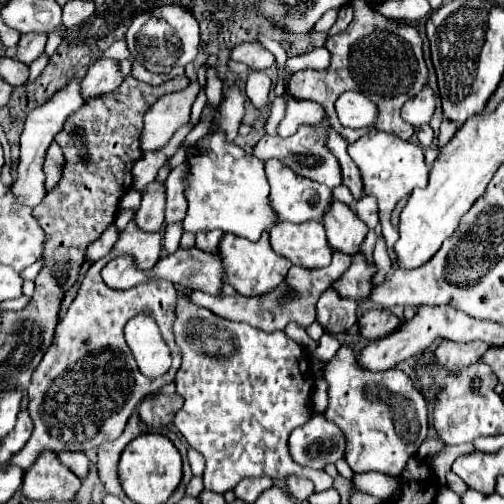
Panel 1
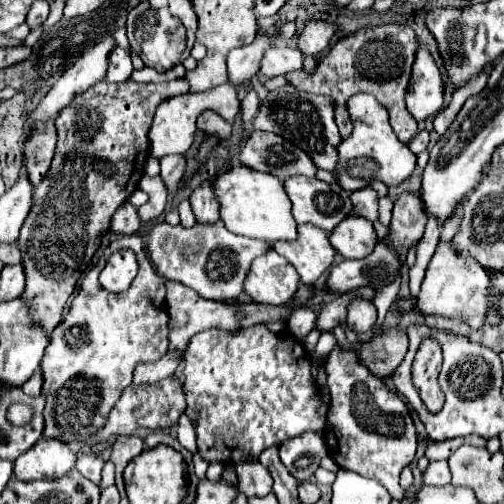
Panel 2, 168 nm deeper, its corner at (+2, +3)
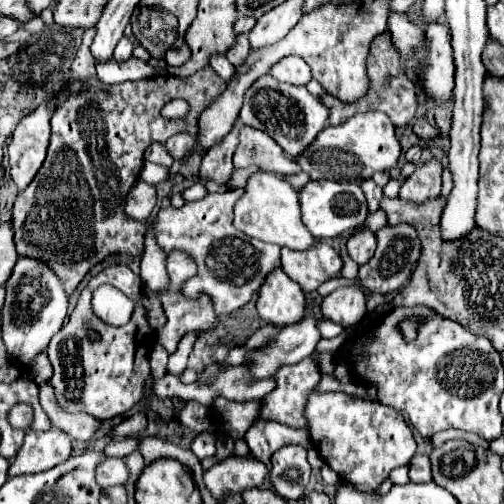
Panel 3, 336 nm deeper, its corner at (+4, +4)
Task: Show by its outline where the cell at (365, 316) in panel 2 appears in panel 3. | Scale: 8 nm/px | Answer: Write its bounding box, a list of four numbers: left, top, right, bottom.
[322,286,366,328]

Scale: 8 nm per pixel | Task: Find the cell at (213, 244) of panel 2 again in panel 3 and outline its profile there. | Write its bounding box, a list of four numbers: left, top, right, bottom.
[153,188,280,314]

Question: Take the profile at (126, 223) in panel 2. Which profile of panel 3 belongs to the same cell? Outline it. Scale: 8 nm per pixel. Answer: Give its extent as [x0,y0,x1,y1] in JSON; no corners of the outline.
[126,180,156,220]

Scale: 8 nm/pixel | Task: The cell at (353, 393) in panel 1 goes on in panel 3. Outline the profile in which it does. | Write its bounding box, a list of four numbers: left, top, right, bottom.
[306,392,416,490]

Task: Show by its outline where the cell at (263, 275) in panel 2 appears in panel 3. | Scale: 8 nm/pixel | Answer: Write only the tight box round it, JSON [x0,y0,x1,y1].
[256,268,306,326]

